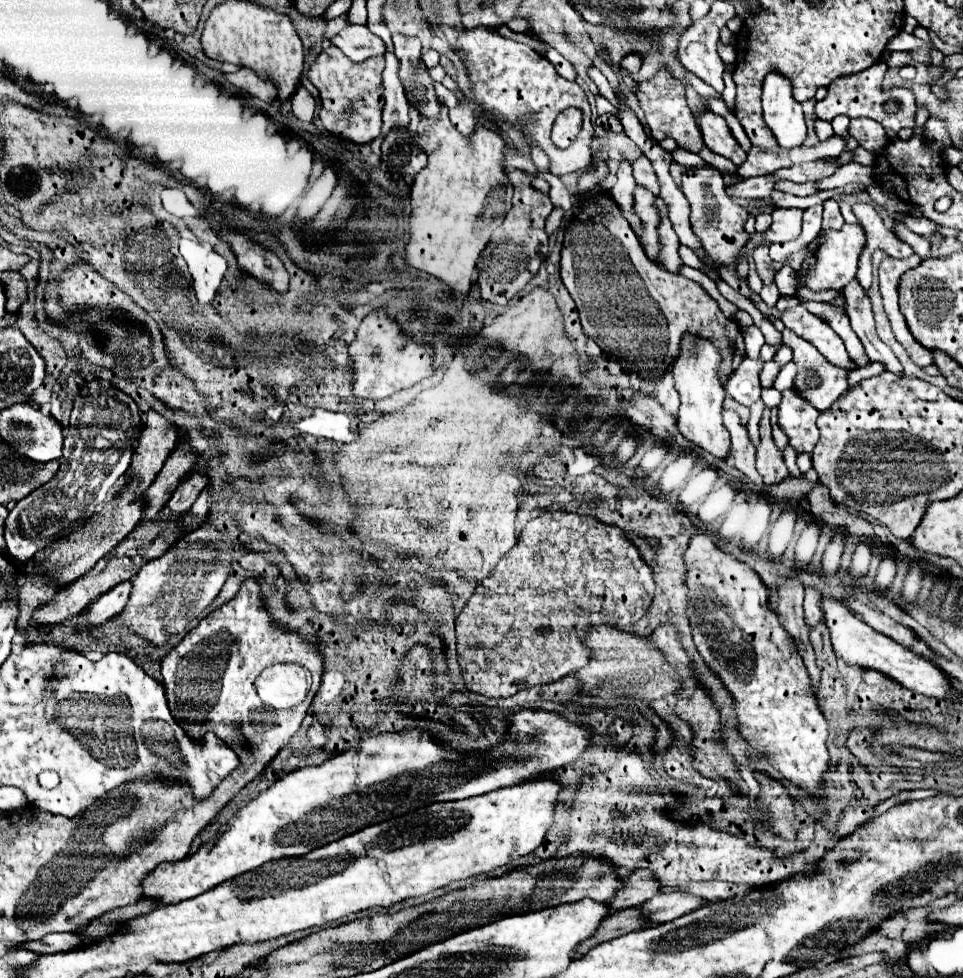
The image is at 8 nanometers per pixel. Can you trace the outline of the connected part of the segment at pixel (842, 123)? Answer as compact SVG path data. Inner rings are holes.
M836 116L836 118L834 118L834 122L832 122L832 128L835 135L839 135L844 139L850 137L848 134L849 124L850 120L848 120L846 116ZM844 135L847 135L847 137Z

